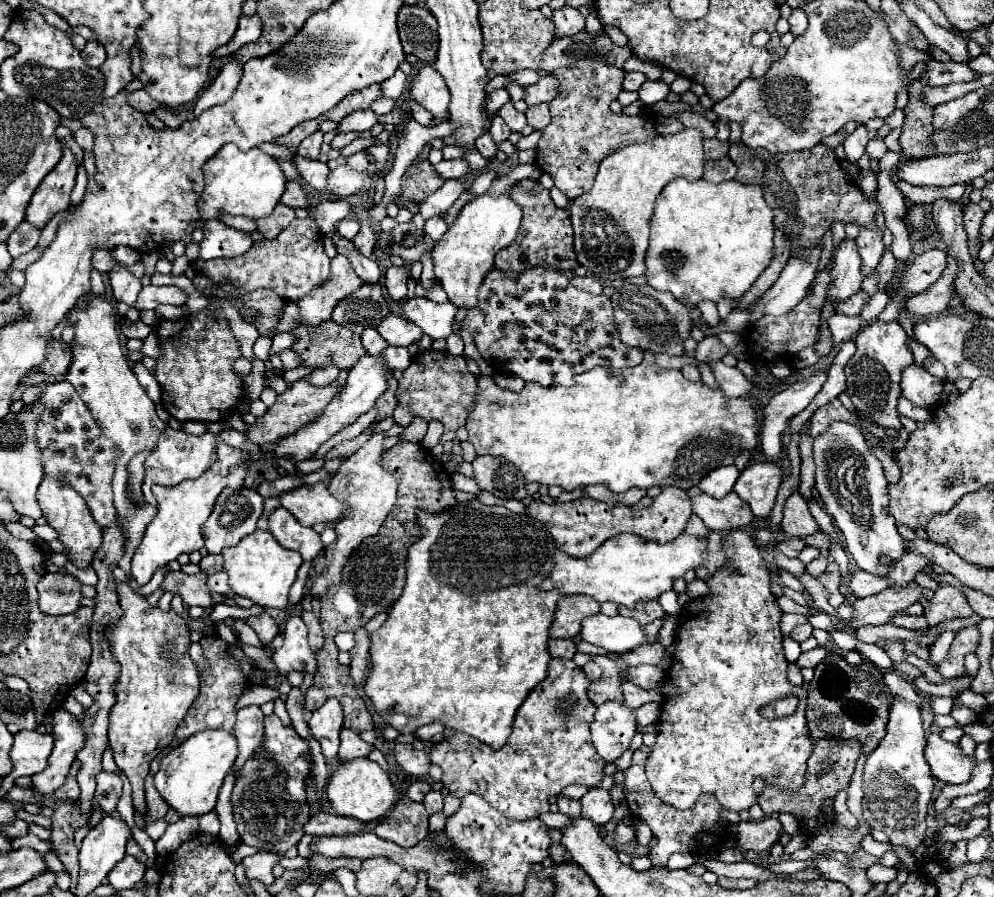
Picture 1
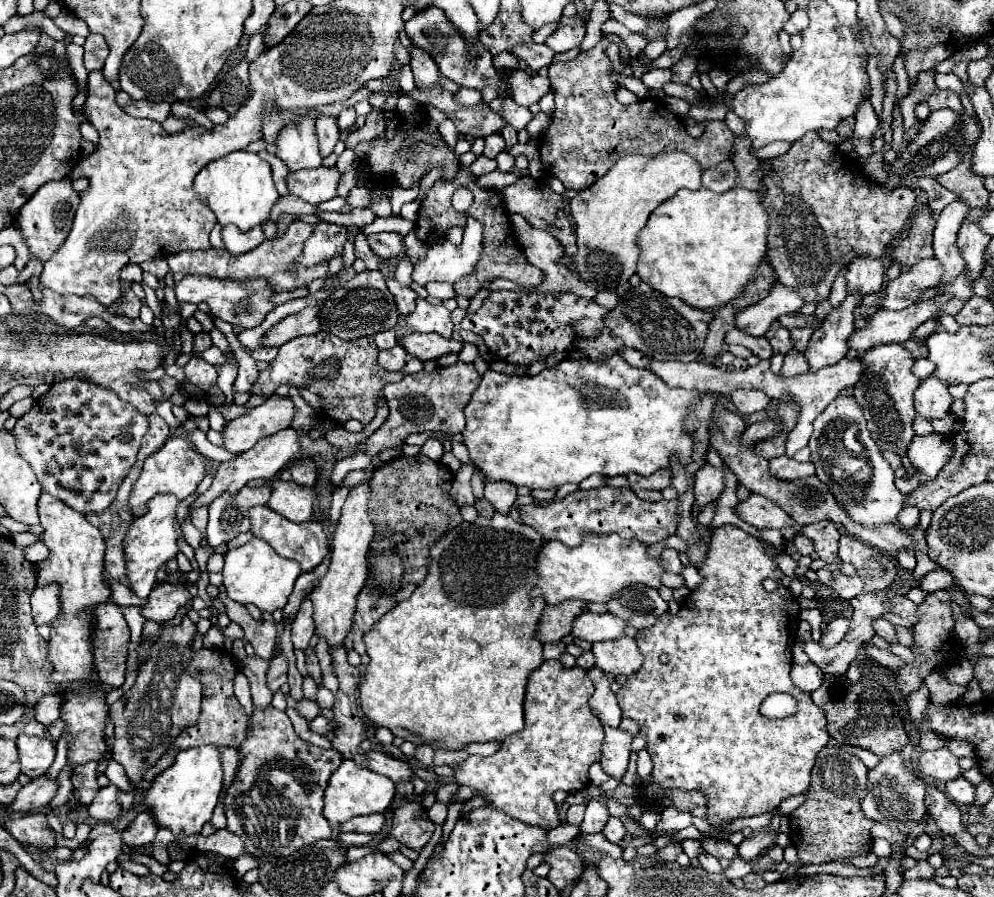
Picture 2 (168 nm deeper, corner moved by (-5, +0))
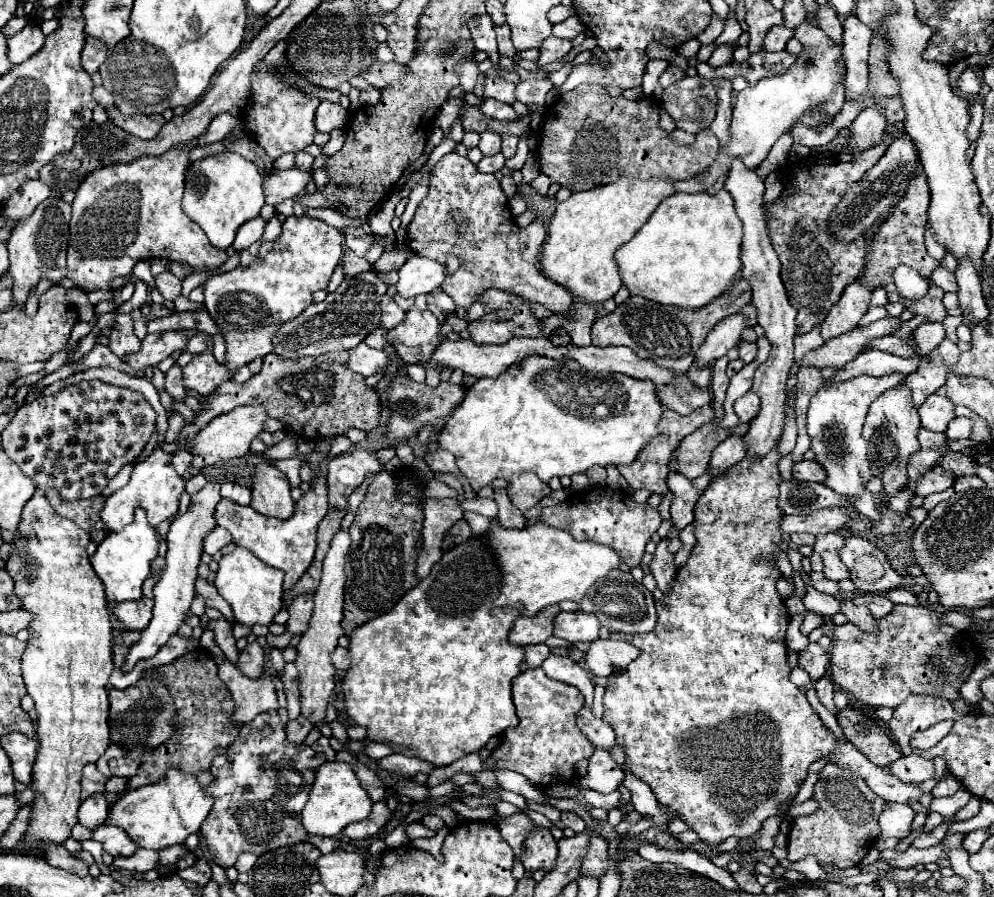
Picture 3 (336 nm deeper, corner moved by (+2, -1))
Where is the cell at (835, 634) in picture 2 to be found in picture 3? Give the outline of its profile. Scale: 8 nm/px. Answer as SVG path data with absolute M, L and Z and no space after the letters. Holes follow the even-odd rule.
M808 643L806 651L800 655L800 667L810 673L810 677L816 681L828 671L830 653L820 643Z

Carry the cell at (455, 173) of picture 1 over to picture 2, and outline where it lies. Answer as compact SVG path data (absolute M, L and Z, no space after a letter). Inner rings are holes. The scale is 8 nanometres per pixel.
M479 156L479 158L477 158L469 168L471 168L473 174L483 176L483 174L489 174L489 172L493 172L493 170L497 168L497 160L487 158L487 156Z

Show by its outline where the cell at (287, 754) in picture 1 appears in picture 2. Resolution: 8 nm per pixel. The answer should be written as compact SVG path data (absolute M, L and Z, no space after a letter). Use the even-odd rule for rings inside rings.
M273 706L255 710L251 726L249 738L237 748L239 770L233 780L237 792L227 788L223 800L227 830L243 840L249 854L257 856L287 856L317 840L329 840L333 830L321 814L323 792L343 756L335 748L323 750L301 740L287 714Z

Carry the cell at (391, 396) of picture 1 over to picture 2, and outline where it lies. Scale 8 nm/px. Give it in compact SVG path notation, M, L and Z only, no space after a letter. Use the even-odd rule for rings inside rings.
M331 334L299 336L285 342L285 346L279 348L277 358L263 372L259 372L259 378L253 384L251 394L269 398L283 384L307 388L321 398L321 408L317 412L319 418L337 424L355 418L363 426L367 426L375 416L375 400L383 390L381 376L385 372L377 364L377 354L379 350L371 336L357 338L351 342L343 342Z

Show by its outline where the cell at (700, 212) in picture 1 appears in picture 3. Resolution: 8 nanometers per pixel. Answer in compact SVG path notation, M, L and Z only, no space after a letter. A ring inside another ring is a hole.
M722 189L716 195L674 193L652 213L648 223L616 251L622 283L632 295L700 309L722 295L740 271L742 223L736 217L732 195Z

